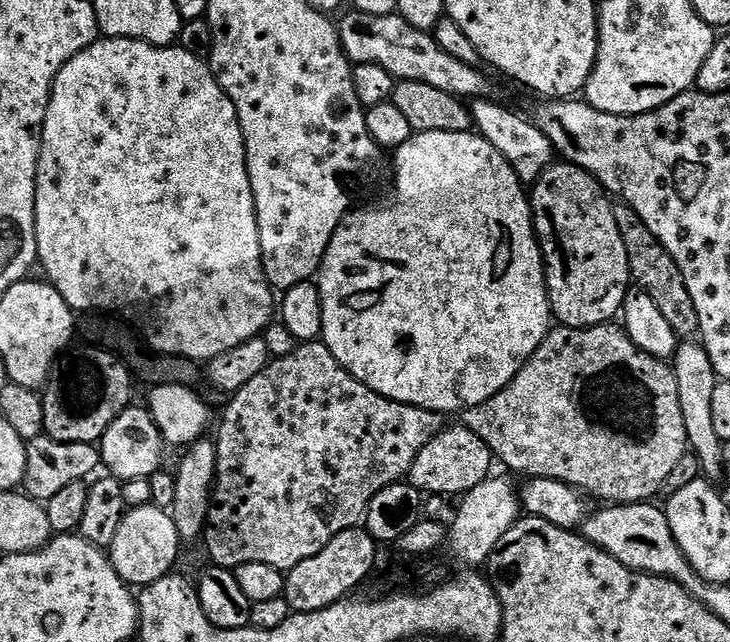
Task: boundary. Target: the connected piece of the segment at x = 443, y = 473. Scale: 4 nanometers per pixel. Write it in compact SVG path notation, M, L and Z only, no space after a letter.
M448 426L430 442L426 442L426 446L422 446L418 458L414 458L407 479L420 493L429 497L460 498L464 493L474 490L474 486L483 480L489 479L492 460L494 464L493 452L486 446L486 442L482 442L482 438L478 438L476 432L471 432L466 426Z

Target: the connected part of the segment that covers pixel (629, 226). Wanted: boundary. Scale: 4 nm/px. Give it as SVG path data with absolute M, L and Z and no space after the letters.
M617 203L614 207L614 218L618 222L618 234L622 234L622 242L626 246L631 283L639 291L654 298L659 312L666 317L666 322L670 322L670 326L677 334L699 333L698 310L694 310L694 298L690 298L690 290L686 290L686 282L682 278L682 270L678 270L678 262L670 258L662 242L658 242L658 238L650 234L646 222L638 218L638 214L630 205Z

